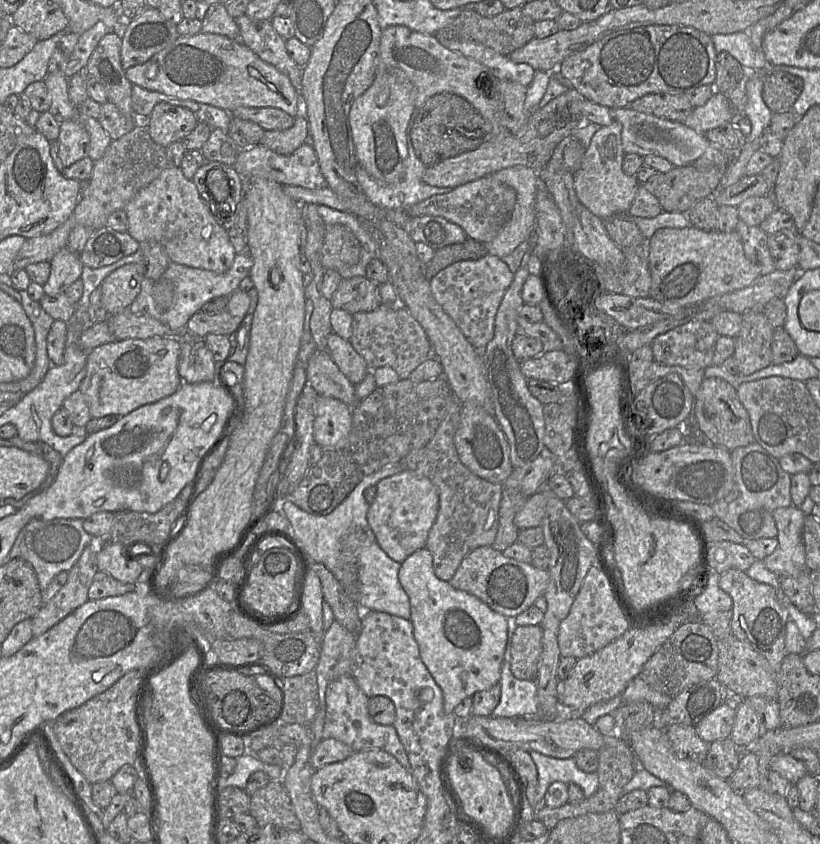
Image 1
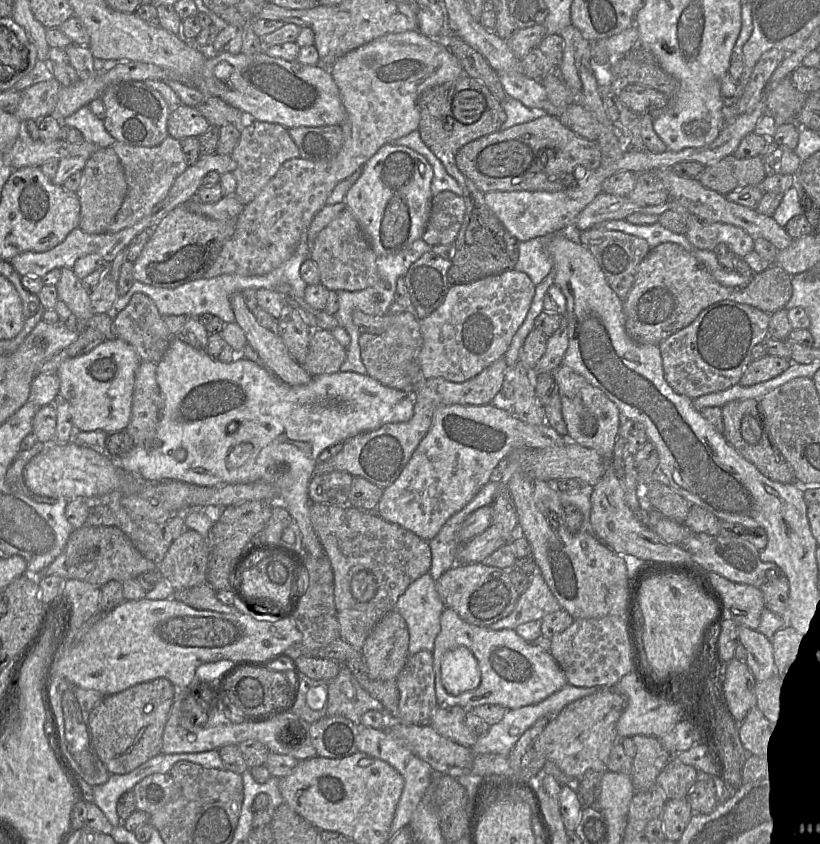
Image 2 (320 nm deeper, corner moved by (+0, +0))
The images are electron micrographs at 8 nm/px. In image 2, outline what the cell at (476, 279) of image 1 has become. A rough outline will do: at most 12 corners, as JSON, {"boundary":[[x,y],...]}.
{"boundary":[[515,269],[450,286],[419,320],[421,377],[504,357],[536,288]]}

